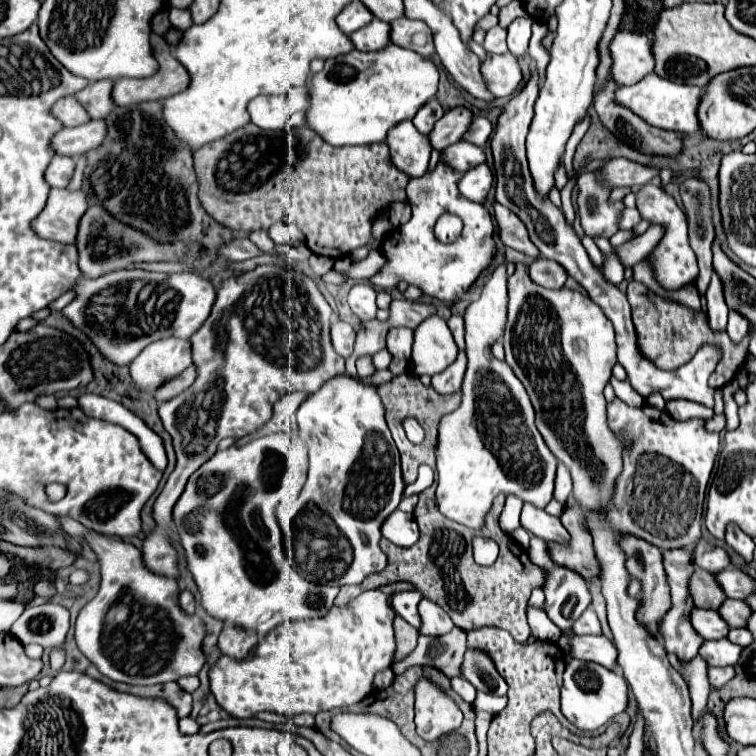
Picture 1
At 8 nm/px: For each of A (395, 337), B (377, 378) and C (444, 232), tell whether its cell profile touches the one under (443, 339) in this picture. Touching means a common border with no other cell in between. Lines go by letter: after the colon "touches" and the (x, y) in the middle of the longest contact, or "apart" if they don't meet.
A: touches (411, 349)
B: apart
C: apart

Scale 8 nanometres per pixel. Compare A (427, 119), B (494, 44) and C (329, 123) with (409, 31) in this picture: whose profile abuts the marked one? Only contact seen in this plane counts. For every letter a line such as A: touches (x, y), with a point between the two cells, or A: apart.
A: apart
B: apart
C: touches (409, 49)

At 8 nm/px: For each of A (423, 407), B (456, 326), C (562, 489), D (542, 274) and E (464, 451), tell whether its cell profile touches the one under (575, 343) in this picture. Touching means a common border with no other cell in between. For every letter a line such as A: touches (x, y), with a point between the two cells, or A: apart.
A: apart
B: apart
C: touches (570, 477)
D: touches (539, 284)
E: touches (533, 409)

